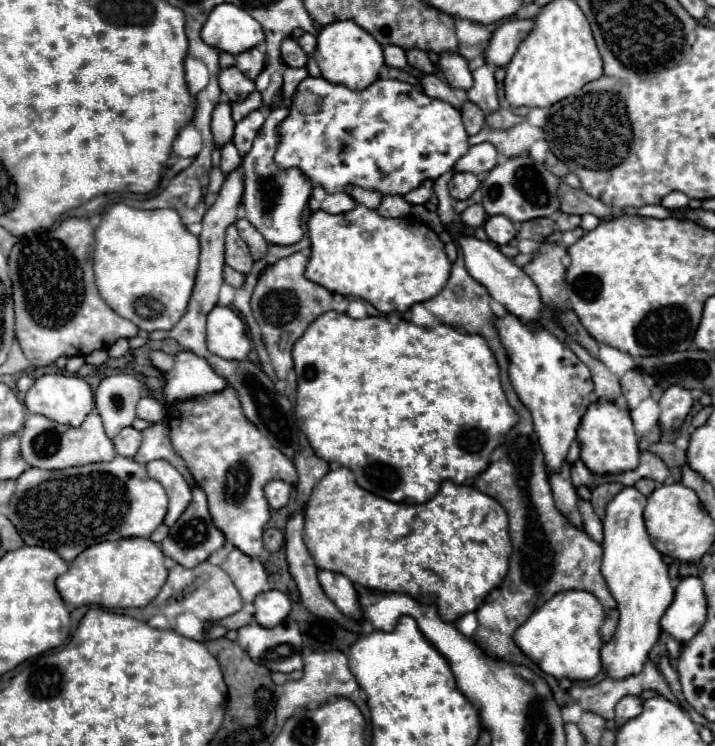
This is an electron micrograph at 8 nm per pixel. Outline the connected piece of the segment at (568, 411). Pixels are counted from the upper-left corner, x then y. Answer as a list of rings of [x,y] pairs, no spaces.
[[[510,313],[498,319],[496,327],[502,345],[510,355],[510,381],[514,391],[532,413],[534,431],[544,453],[546,469],[556,473],[566,461],[568,449],[576,439],[580,419],[590,405],[590,393],[594,391],[590,371],[564,343],[560,343],[544,327],[532,329],[532,325],[522,323]]]

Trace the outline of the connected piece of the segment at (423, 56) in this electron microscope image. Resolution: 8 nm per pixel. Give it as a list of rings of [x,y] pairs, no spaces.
[[[408,49],[406,51],[406,59],[408,59],[410,67],[416,67],[416,69],[420,69],[424,73],[434,73],[434,63],[430,61],[426,51],[422,51],[422,49]]]

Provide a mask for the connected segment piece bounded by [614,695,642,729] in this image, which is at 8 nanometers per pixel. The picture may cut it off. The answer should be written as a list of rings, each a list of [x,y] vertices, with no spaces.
[[[632,695],[624,697],[624,699],[616,705],[616,717],[614,717],[614,721],[618,723],[616,727],[620,729],[628,719],[636,717],[636,715],[640,713],[640,707],[642,707],[642,699],[640,699],[640,697],[632,697]]]

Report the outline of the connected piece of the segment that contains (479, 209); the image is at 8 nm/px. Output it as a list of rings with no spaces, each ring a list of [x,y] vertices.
[[[476,203],[476,205],[470,205],[468,209],[464,209],[462,213],[462,221],[464,221],[464,225],[468,225],[468,227],[480,227],[480,225],[484,225],[484,221],[486,221],[486,211],[484,211],[484,207],[480,205],[480,203]]]

